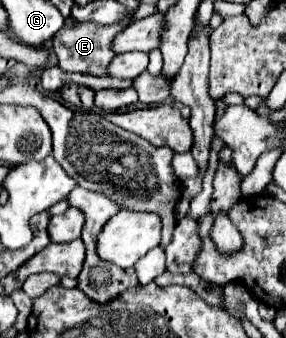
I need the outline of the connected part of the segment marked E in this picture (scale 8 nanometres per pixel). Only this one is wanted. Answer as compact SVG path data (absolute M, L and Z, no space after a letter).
M93 22L85 24L73 24L73 26L63 26L55 36L53 36L53 50L59 58L59 68L65 72L83 72L83 74L93 74L93 76L105 76L105 68L111 62L115 54L111 54L111 38L119 30L123 30L127 24L113 24L113 26L99 26Z

